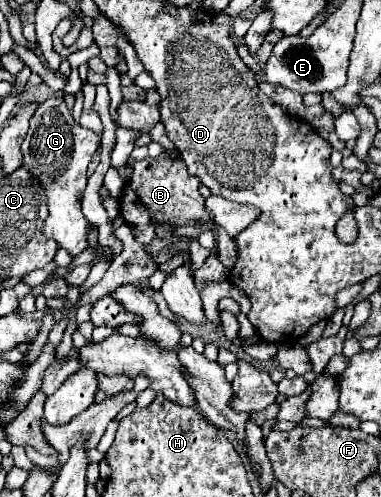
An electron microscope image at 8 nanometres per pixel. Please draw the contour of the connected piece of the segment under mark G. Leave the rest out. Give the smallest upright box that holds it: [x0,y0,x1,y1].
[23,97,101,255]

